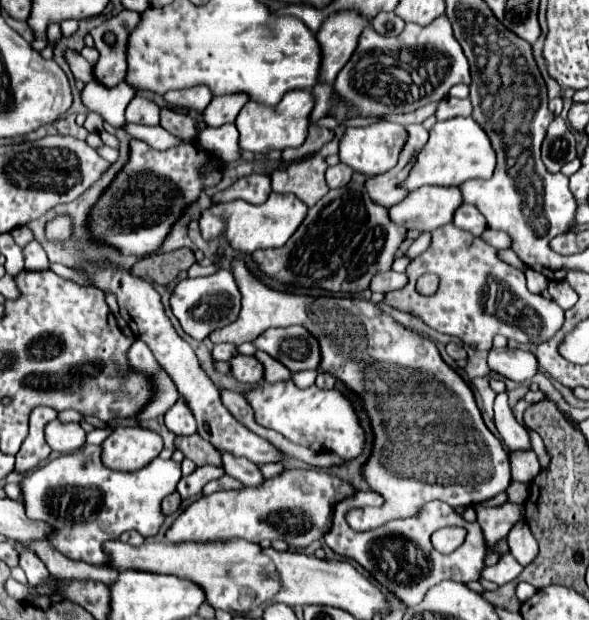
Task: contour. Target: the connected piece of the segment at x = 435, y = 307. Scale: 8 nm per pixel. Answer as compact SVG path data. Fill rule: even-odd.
M454 223L438 227L430 235L430 247L406 269L408 283L402 289L384 295L386 305L410 313L428 327L458 337L462 343L480 351L490 351L496 335L526 345L538 345L562 327L564 311L552 299L530 293L524 271L504 263L498 257L498 249L484 239L472 237L472 233L458 229ZM424 273L436 273L440 277L438 293L432 297L422 297L414 289L416 279Z

